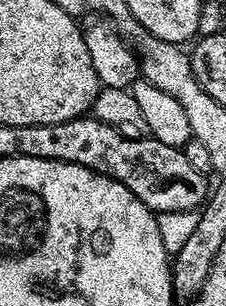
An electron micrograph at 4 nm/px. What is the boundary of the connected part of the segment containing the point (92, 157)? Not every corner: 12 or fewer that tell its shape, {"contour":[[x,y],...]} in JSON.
{"contour":[[94,115],[16,128],[21,156],[121,182],[157,214],[194,211],[208,177],[182,150]]}

